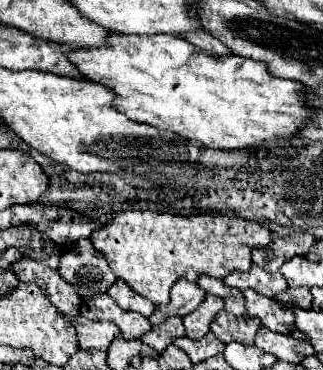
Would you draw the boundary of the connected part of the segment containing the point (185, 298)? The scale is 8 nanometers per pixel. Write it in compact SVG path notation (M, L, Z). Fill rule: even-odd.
M181 278L171 288L171 302L167 306L157 306L157 310L153 312L153 316L149 318L149 322L153 326L159 326L169 316L185 318L187 314L191 314L203 302L203 296L205 296L205 292L197 284Z

